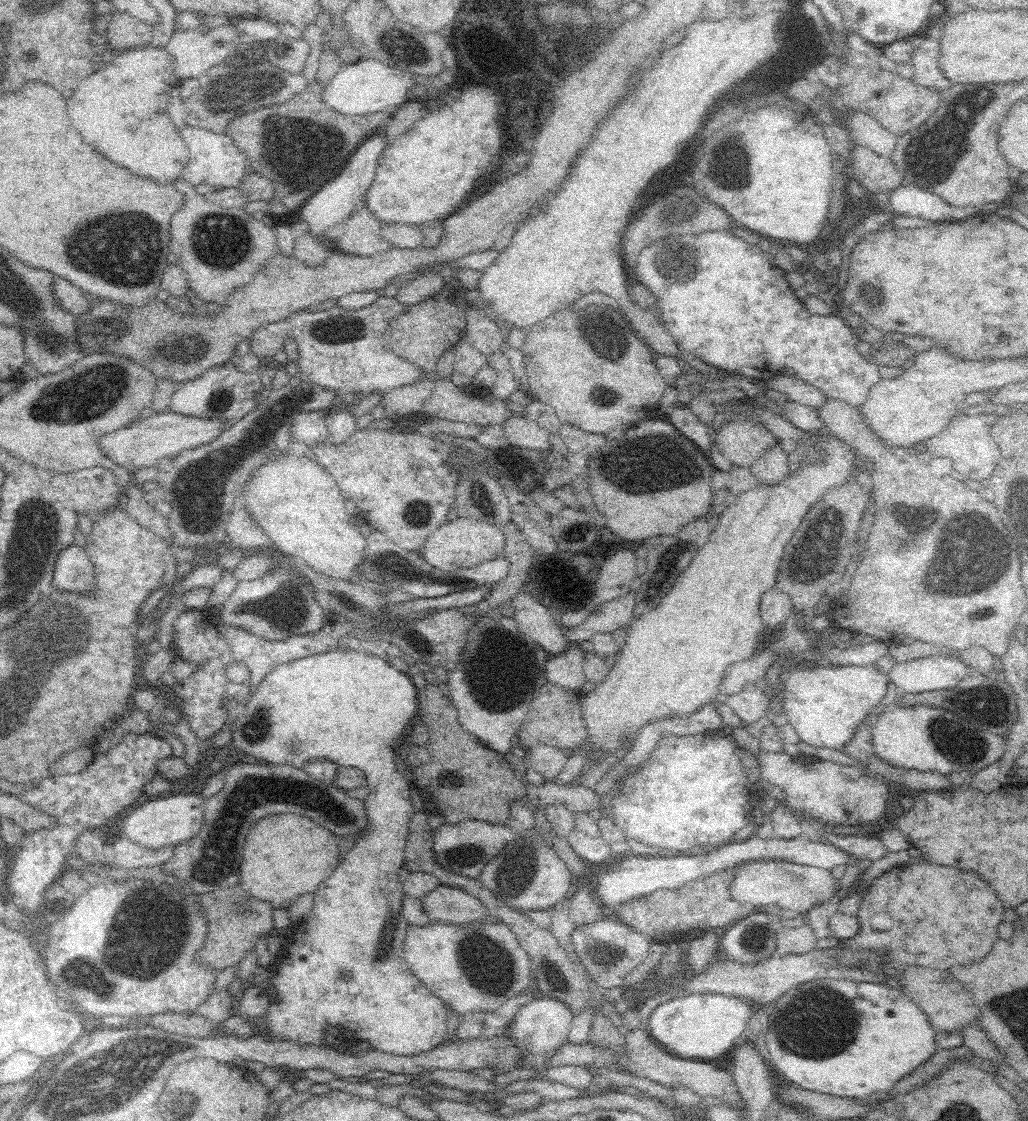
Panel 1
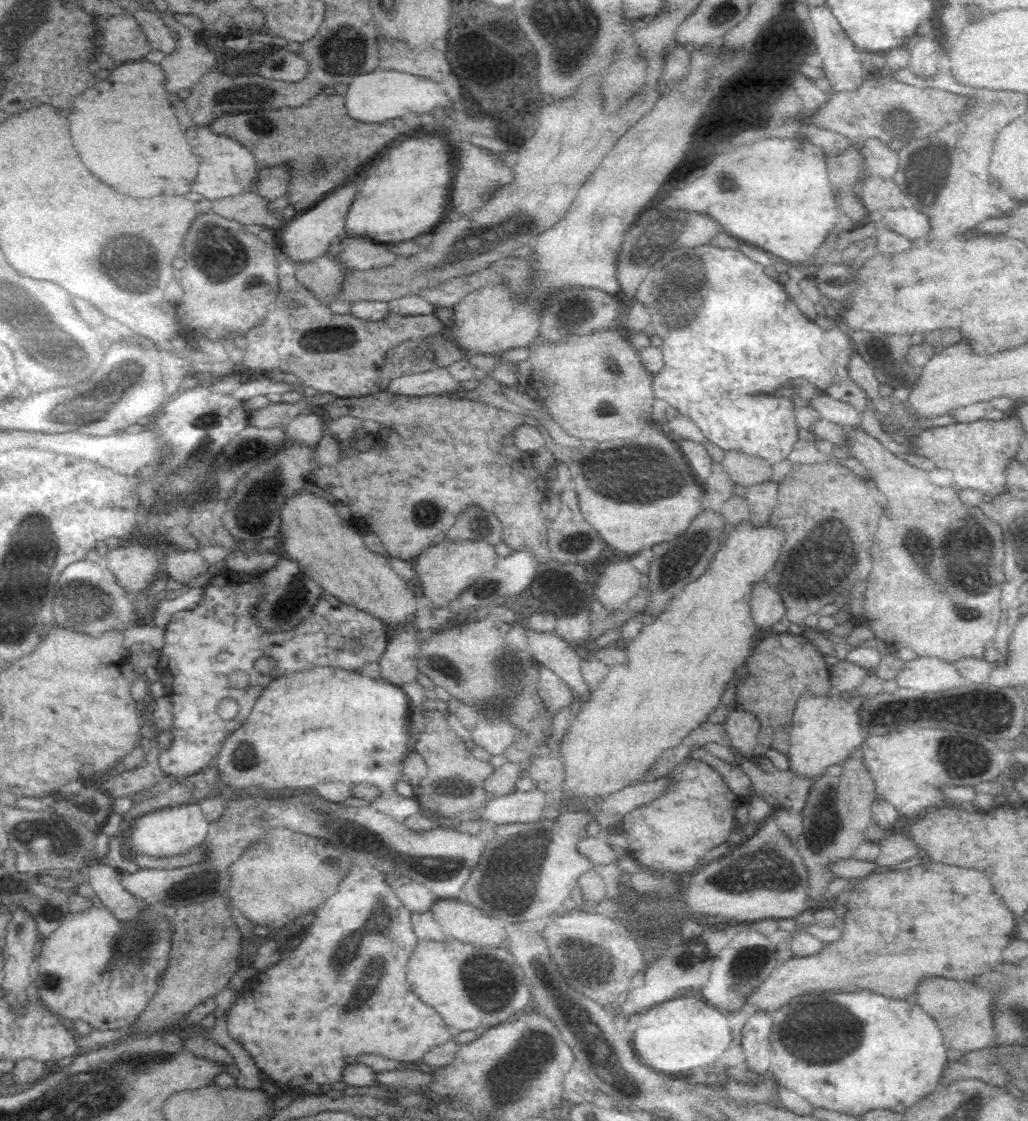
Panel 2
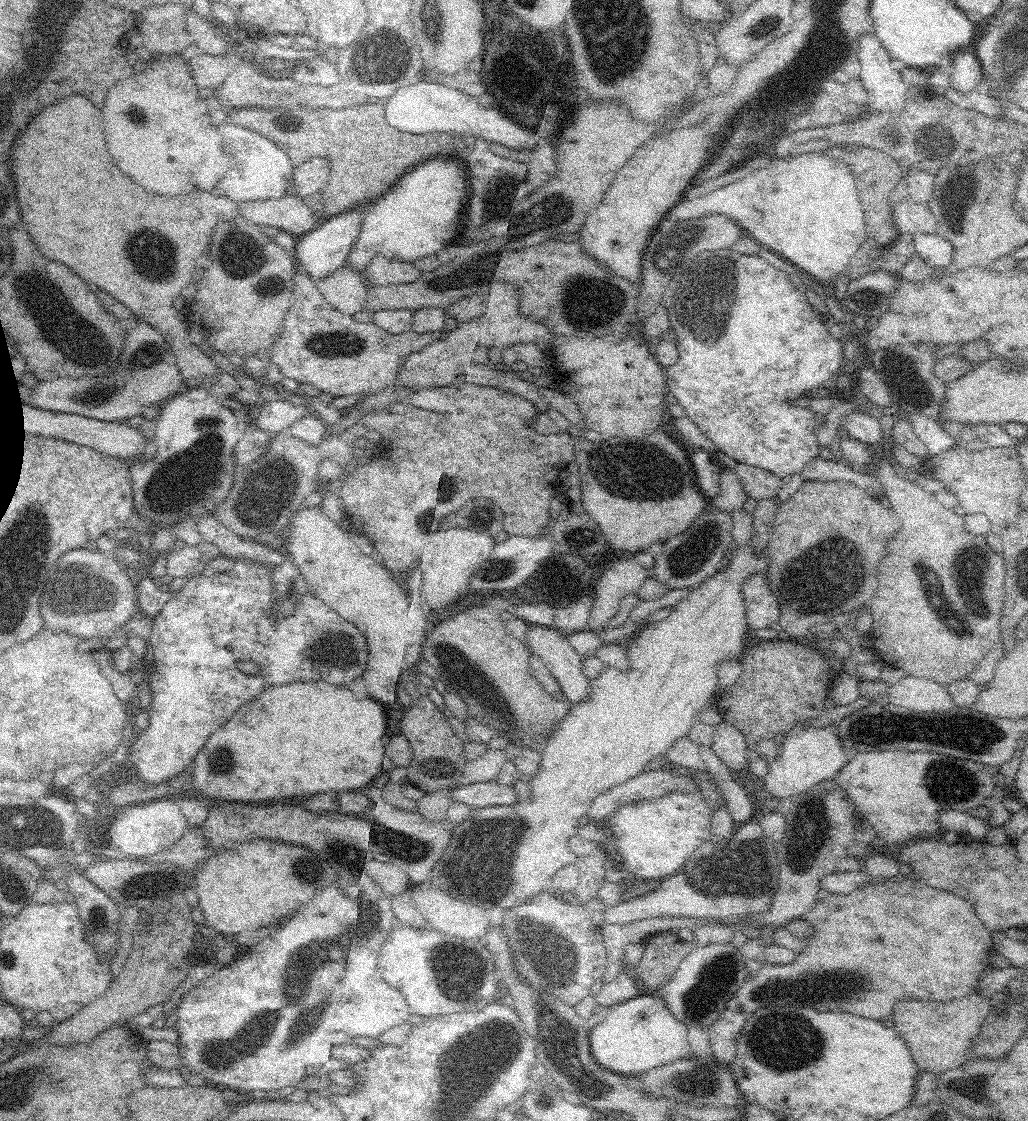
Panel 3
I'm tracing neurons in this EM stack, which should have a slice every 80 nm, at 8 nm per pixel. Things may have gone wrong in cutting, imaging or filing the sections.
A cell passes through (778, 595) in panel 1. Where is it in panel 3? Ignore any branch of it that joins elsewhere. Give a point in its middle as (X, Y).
(763, 611)

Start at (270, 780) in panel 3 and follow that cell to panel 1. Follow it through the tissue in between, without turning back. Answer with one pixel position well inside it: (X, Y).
(345, 974)

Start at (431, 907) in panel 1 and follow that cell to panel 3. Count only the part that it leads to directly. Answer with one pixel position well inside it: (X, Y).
(445, 914)

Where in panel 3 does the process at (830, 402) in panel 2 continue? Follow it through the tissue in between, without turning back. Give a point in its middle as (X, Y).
(865, 428)

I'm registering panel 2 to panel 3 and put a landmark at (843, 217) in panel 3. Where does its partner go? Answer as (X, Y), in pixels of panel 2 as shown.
(812, 209)

